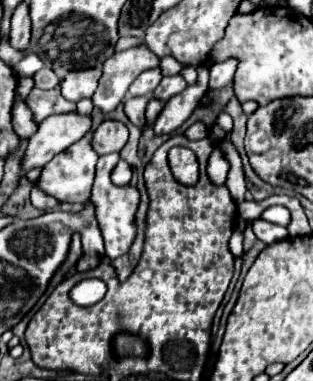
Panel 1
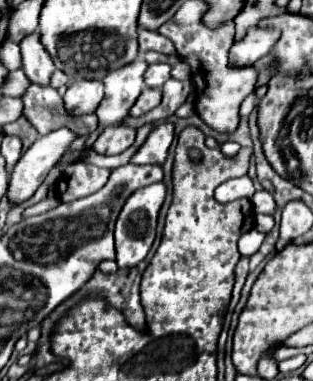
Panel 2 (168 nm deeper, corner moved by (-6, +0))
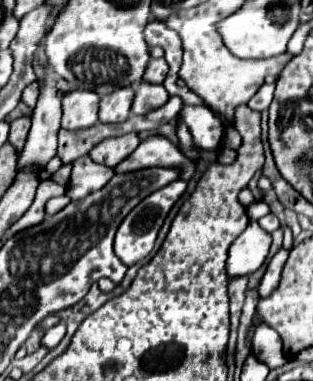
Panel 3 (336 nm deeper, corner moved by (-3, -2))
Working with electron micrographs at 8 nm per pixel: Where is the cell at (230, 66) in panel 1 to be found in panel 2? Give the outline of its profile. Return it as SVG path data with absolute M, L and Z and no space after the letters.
M252 27L248 35L230 47L230 63L234 67L248 67L260 57L270 53L270 47L278 41L278 31Z

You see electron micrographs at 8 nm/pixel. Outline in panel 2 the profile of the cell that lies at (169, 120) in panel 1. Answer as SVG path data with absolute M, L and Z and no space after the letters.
M166 121L158 123L144 141L144 145L138 149L138 153L132 157L132 163L140 163L140 165L164 163L172 139L174 139L174 123L166 123Z

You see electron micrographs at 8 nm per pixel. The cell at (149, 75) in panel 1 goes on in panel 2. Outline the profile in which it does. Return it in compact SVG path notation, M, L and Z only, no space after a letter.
M150 65L148 71L144 73L144 83L146 87L152 87L152 89L158 89L162 87L166 81L170 79L170 65Z

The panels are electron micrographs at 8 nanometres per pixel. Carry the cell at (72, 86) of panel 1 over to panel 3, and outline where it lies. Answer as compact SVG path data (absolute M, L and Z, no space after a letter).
M75 89L63 97L63 119L61 129L77 131L87 129L97 123L99 99L93 91Z

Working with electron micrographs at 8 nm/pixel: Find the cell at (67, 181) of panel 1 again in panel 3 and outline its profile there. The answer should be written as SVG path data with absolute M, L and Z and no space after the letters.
M85 155L73 163L71 179L67 185L67 195L73 201L85 199L89 193L105 187L113 175L115 175L115 171L111 167L103 167L99 163L93 163L91 157Z

